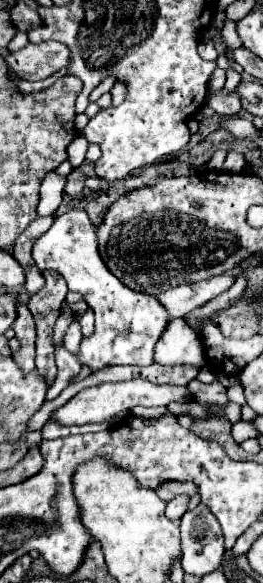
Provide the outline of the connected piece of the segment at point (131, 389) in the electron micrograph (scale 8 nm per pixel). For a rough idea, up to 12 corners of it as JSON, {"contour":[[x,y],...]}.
{"contour":[[98,384],[52,412],[62,426],[112,420],[134,406],[190,400],[184,386]]}

